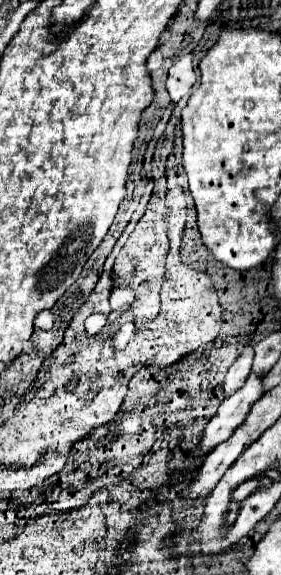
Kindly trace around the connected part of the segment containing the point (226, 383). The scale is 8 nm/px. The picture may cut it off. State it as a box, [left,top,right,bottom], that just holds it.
[223,340,253,396]

